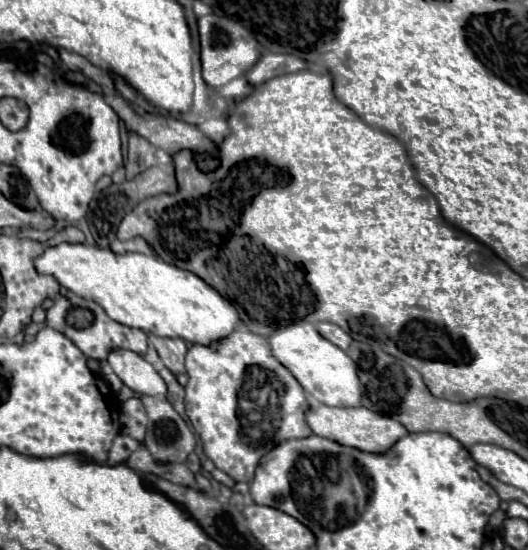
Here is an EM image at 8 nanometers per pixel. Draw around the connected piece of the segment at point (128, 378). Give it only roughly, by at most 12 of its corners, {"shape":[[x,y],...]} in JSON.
{"shape":[[109,353],[107,363],[135,393],[165,397],[165,381],[141,355]]}

